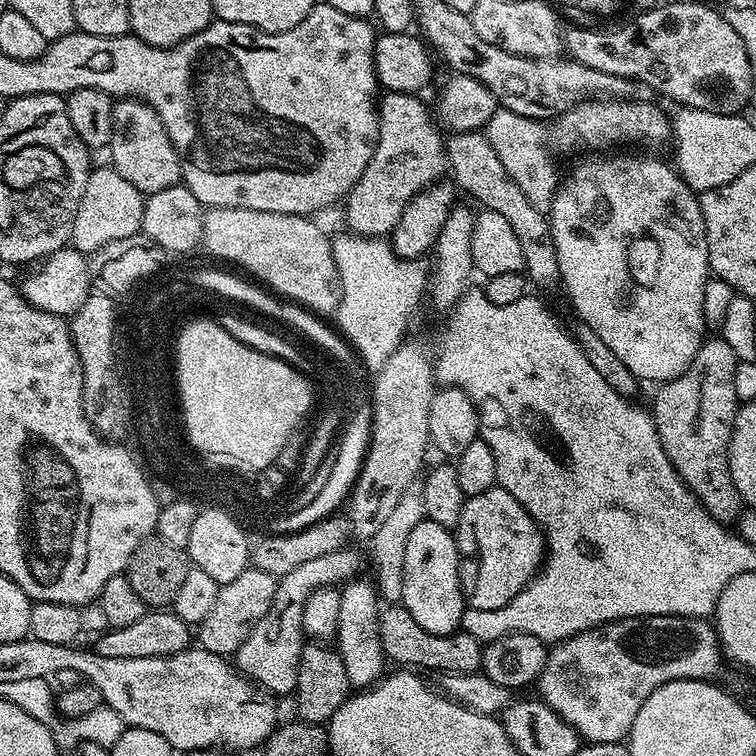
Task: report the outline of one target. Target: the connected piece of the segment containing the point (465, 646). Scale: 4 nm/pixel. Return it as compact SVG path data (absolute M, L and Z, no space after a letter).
M399 603L381 607L380 641L385 657L391 663L393 660L396 666L411 666L416 670L429 668L435 674L481 671L484 654L482 641L463 630L450 634L430 634L430 630L422 630L422 626L418 626L418 622L414 622L414 618L410 618L408 611Z

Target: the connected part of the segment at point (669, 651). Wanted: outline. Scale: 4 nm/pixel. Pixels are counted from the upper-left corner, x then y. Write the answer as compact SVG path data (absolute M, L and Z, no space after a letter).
M639 616L629 620L610 620L597 628L591 628L585 632L575 632L573 636L560 641L559 644L551 645L545 668L541 670L538 679L538 687L540 686L538 696L579 734L581 741L590 744L619 744L627 741L634 718L638 718L638 710L642 710L642 702L646 702L646 698L650 698L650 694L654 694L654 690L658 690L658 686L675 680L711 681L715 677L712 675L719 670L720 664L722 665L720 642L716 639L715 627L707 619L698 616Z

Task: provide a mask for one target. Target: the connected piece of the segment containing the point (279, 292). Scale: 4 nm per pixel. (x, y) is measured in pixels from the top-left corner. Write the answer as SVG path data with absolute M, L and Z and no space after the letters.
M209 208L204 214L204 238L202 248L205 248L212 256L217 256L220 260L229 260L232 264L237 264L240 268L245 268L248 272L253 272L255 279L261 285L267 286L276 296L283 298L285 301L295 302L303 305L307 309L311 309L316 314L335 313L340 307L340 279L338 278L338 268L334 262L334 254L332 253L332 240L327 236L318 225L315 219L306 216L295 216L294 214L274 214L266 210L250 210L249 208Z

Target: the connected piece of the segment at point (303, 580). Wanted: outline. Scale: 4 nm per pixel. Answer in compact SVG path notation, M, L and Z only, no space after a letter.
M348 551L322 554L322 558L313 558L312 561L305 562L295 570L290 570L290 574L277 579L274 602L266 618L262 618L262 622L254 626L254 630L246 638L246 642L242 642L242 646L236 651L234 657L235 667L243 672L253 684L260 685L265 692L280 697L286 695L287 692L297 691L300 651L306 643L304 627L300 625L302 610L310 594L314 594L319 588L343 586L361 575L359 554Z

